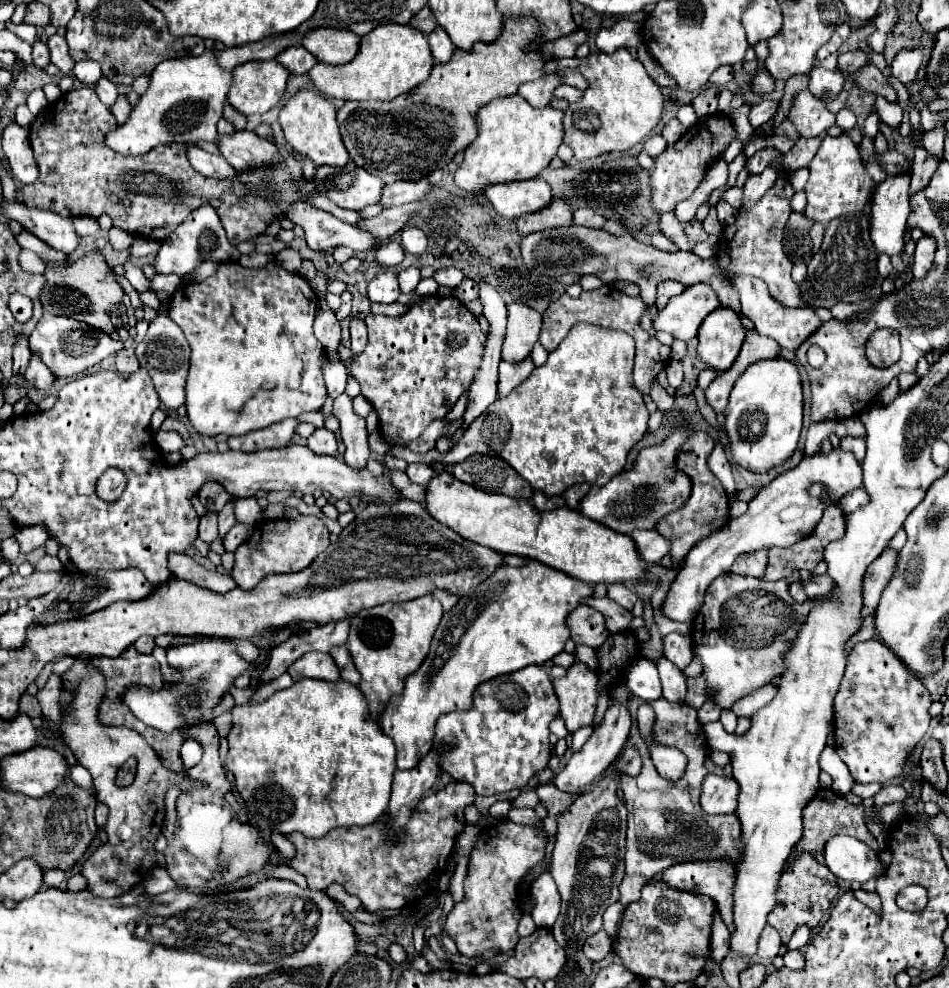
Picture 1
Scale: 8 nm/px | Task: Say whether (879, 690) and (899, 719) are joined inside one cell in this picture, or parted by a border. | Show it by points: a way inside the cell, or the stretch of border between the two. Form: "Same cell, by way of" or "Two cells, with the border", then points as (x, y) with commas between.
Same cell, by way of (886, 713)

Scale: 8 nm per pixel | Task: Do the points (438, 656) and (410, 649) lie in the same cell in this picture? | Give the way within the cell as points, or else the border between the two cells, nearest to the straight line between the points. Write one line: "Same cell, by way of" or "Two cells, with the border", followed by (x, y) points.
Two cells, with the border (404, 689), (407, 677), (417, 673), (429, 654), (433, 635), (441, 619)

